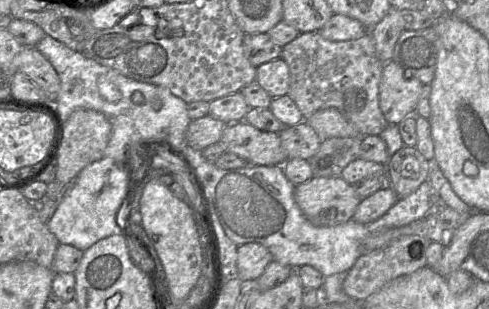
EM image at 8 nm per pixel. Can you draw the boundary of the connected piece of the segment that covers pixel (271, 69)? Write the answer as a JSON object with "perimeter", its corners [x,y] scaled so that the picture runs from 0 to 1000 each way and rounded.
{"perimeter":[[[573,184],[526,217],[521,262],[556,314],[587,307],[593,285],[593,230]]]}

